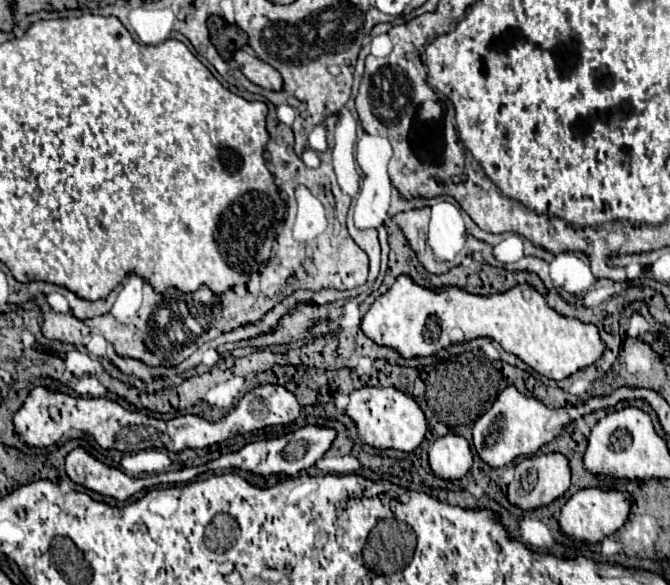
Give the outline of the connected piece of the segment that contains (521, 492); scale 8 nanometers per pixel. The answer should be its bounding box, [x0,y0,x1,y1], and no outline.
[506,453,570,511]

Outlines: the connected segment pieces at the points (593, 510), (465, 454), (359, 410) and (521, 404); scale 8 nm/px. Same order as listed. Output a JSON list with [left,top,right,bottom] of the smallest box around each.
[[558,489,630,545],[428,437,472,479],[346,387,426,453],[472,387,572,467]]

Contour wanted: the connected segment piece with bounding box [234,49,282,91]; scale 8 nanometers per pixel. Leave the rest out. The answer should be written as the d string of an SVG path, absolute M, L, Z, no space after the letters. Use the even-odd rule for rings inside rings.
M240 49L234 53L234 59L238 61L242 73L254 83L254 85L260 85L262 89L268 89L268 91L282 91L282 77L280 73L266 65L264 61L256 59L250 51L246 49Z

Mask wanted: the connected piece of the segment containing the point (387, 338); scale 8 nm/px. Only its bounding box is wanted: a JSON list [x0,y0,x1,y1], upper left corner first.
[362,275,604,381]

